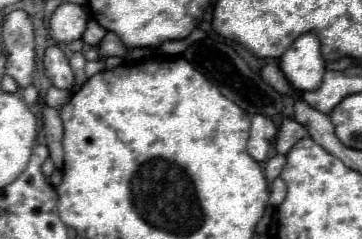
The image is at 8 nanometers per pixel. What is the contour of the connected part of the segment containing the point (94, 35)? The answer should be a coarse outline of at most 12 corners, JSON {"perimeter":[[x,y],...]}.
{"perimeter":[[94,19],[86,25],[82,41],[98,45],[106,29]]}

